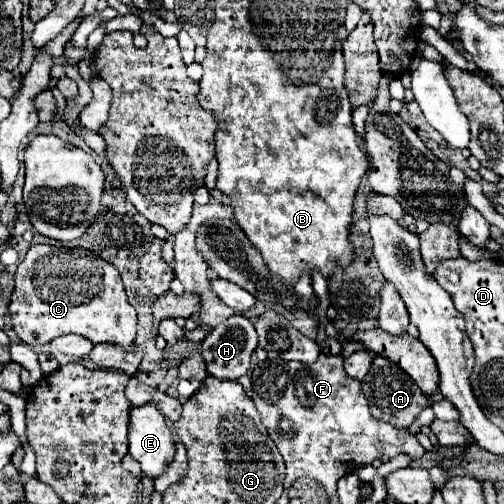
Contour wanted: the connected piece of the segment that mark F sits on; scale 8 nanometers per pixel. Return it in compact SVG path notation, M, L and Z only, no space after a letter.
M321 354L313 366L265 360L255 366L251 378L255 408L287 464L285 488L299 476L311 476L333 496L337 492L337 480L363 464L399 454L419 460L425 454L415 434L371 416L367 398L361 392L361 382L347 378L343 370L343 356Z

